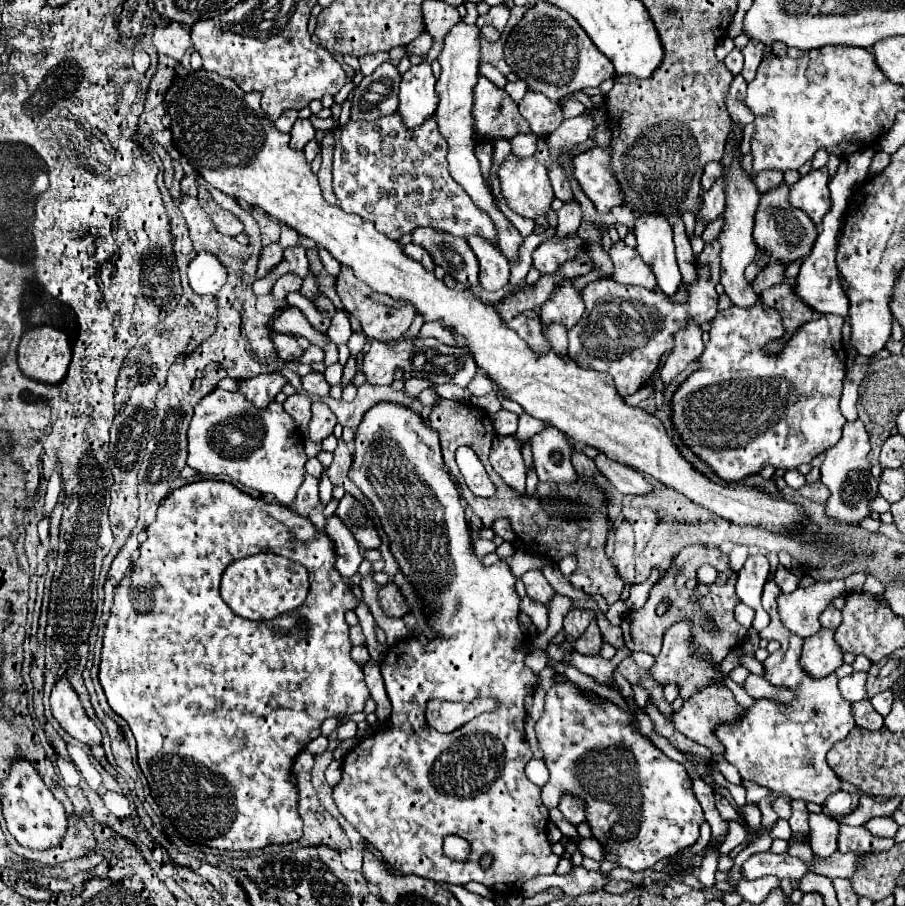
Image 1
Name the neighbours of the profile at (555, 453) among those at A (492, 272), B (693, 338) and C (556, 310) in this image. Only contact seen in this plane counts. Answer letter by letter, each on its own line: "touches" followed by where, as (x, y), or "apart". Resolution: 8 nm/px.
A: apart
B: apart
C: apart

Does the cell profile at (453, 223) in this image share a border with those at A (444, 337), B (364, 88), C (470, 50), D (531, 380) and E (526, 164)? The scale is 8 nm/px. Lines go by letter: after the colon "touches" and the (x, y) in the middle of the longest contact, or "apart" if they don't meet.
A: apart
B: touches (373, 119)
C: touches (460, 184)
D: touches (367, 220)
E: apart

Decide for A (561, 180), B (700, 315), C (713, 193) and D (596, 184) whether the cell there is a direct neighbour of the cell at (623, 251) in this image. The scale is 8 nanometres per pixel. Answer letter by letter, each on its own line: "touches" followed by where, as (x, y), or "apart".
A: apart
B: touches (631, 284)
C: apart
D: apart

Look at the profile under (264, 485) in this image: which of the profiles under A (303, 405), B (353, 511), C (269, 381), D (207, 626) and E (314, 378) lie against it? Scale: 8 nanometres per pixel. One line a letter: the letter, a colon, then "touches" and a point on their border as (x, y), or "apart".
A: touches (291, 417)
B: apart
C: touches (252, 402)
D: touches (282, 504)
E: apart

